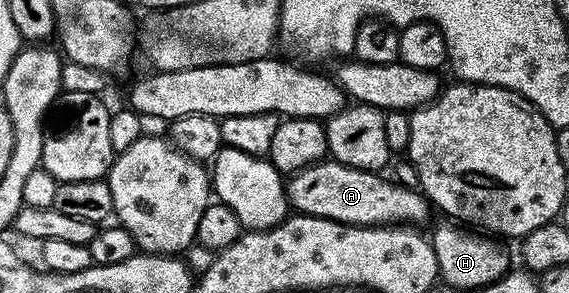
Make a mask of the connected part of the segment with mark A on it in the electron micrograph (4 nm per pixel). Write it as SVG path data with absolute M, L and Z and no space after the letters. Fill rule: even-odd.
M325 158L287 177L288 203L301 216L317 216L339 224L392 226L397 222L407 222L412 226L424 226L420 224L428 220L428 197L415 187L403 188L382 177L380 172L358 170Z

